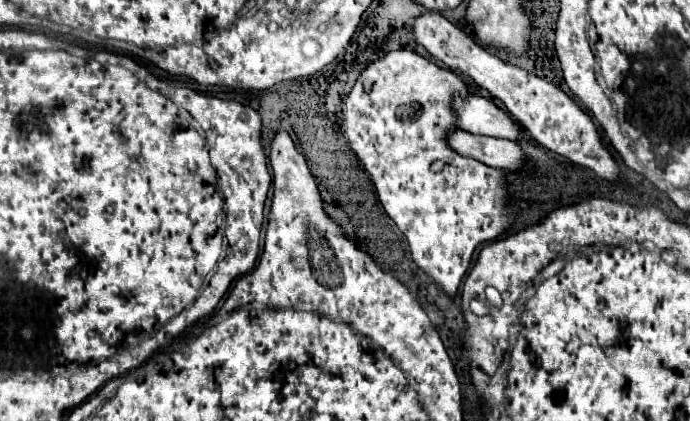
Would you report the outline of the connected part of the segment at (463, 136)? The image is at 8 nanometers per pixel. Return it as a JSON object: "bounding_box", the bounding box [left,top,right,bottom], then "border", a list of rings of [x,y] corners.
{"bounding_box":[446,130,524,168],"border":[[[450,130],[446,138],[448,146],[458,152],[460,156],[474,158],[482,164],[488,164],[492,168],[520,168],[524,154],[520,146],[512,140],[502,140],[502,138],[492,138],[492,136],[478,136],[470,134],[466,130]]]}

